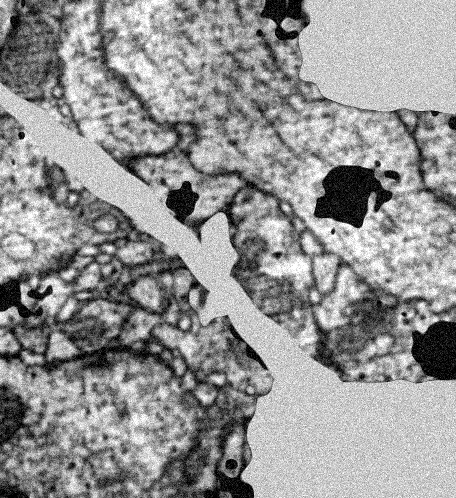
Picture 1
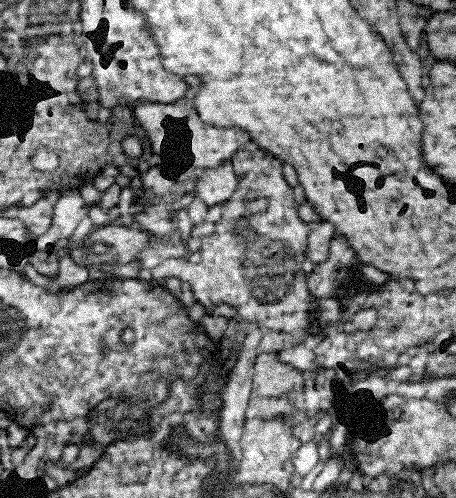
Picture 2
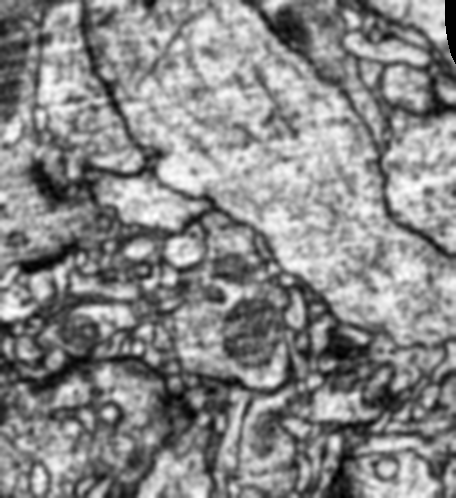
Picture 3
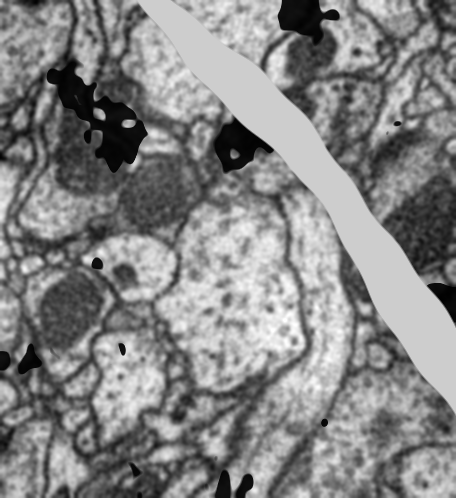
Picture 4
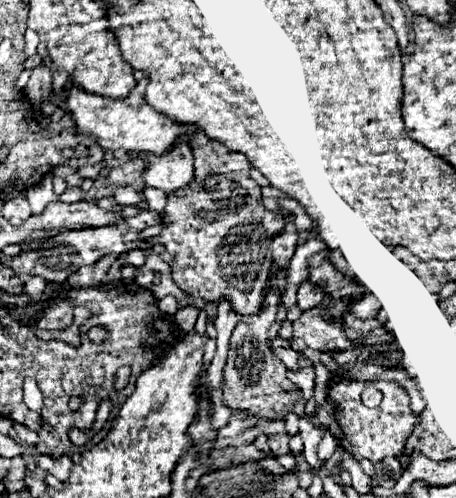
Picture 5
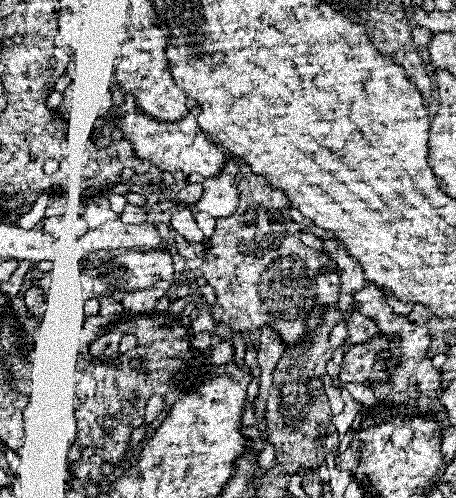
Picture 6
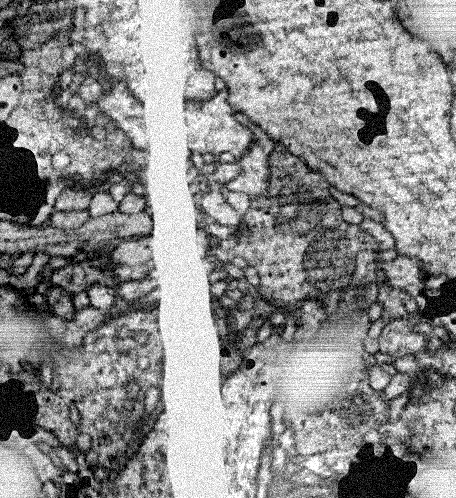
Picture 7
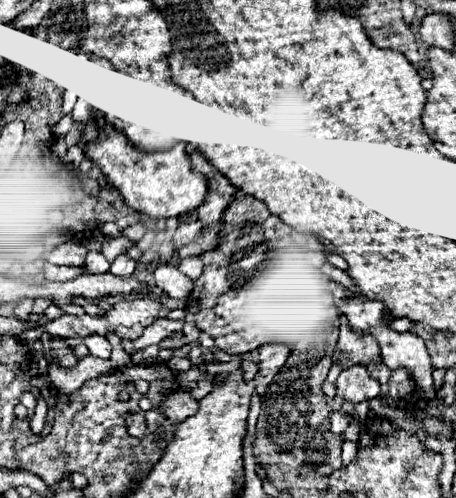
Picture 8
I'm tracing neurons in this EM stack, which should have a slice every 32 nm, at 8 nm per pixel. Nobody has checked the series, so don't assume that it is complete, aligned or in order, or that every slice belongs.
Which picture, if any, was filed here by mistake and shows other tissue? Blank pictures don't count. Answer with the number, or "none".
4

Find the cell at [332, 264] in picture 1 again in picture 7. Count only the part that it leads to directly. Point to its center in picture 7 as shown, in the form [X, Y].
[329, 405]

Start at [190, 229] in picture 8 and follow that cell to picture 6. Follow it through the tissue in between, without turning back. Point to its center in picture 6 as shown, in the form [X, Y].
[194, 192]

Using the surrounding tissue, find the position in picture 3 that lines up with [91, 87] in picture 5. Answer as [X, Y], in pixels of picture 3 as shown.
[103, 163]

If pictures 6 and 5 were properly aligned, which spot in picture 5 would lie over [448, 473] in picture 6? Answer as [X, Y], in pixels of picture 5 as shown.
[417, 435]

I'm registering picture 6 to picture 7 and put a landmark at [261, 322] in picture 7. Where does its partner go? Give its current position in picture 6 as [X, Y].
[219, 343]

